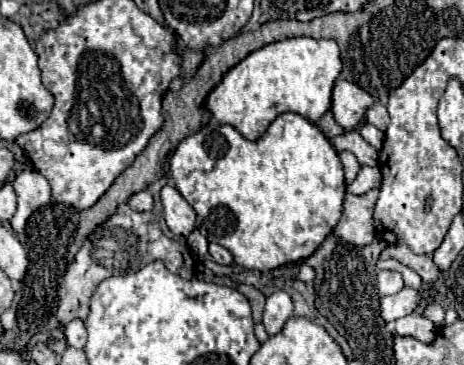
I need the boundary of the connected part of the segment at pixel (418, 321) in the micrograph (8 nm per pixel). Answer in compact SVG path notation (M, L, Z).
M418 312L410 314L408 318L396 320L394 332L402 338L408 336L408 338L414 338L414 340L424 342L424 344L432 344L432 340L436 338L436 328L432 326L432 322L424 316L420 316Z

